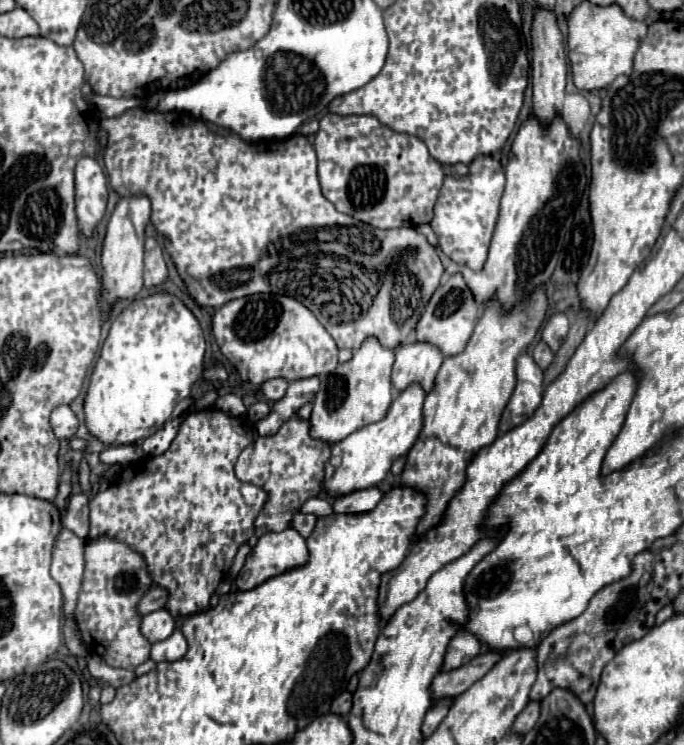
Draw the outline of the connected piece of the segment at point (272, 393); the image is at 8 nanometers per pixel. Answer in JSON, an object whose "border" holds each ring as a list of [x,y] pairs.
{"border":[[[271,378],[271,380],[265,380],[261,384],[261,392],[263,392],[263,396],[267,400],[275,402],[275,400],[281,400],[283,398],[287,386],[289,386],[289,382],[285,378]]]}

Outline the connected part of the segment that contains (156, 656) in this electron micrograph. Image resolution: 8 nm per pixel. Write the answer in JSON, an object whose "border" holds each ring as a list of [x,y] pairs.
{"border":[[[175,630],[169,638],[155,642],[151,648],[151,660],[155,662],[173,662],[173,660],[181,660],[187,652],[187,640],[181,634],[181,630]]]}

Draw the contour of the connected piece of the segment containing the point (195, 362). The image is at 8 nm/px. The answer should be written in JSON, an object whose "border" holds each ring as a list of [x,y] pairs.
{"border":[[[157,292],[157,294],[151,294],[151,296],[157,296],[157,298],[141,298],[141,300],[133,300],[111,324],[111,330],[103,342],[103,348],[101,348],[101,356],[97,358],[95,362],[95,368],[93,368],[93,374],[91,374],[91,380],[89,380],[89,388],[87,388],[87,394],[85,394],[85,400],[83,400],[83,408],[85,408],[85,426],[87,430],[99,440],[103,442],[105,446],[121,446],[121,444],[133,444],[133,442],[141,442],[145,438],[149,438],[151,434],[155,434],[173,414],[173,408],[191,394],[191,386],[201,378],[203,374],[203,358],[205,358],[205,338],[203,338],[203,330],[197,322],[197,318],[193,316],[193,312],[173,294],[167,294],[167,292]]]}

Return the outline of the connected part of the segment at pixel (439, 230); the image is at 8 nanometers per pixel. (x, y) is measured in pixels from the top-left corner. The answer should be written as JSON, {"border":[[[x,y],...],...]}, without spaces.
{"border":[[[477,156],[469,164],[469,172],[465,176],[447,176],[437,204],[435,216],[431,220],[431,228],[439,238],[439,248],[453,262],[465,264],[471,270],[481,270],[487,260],[489,242],[499,216],[499,200],[505,186],[505,172],[499,160],[493,156]]]}

